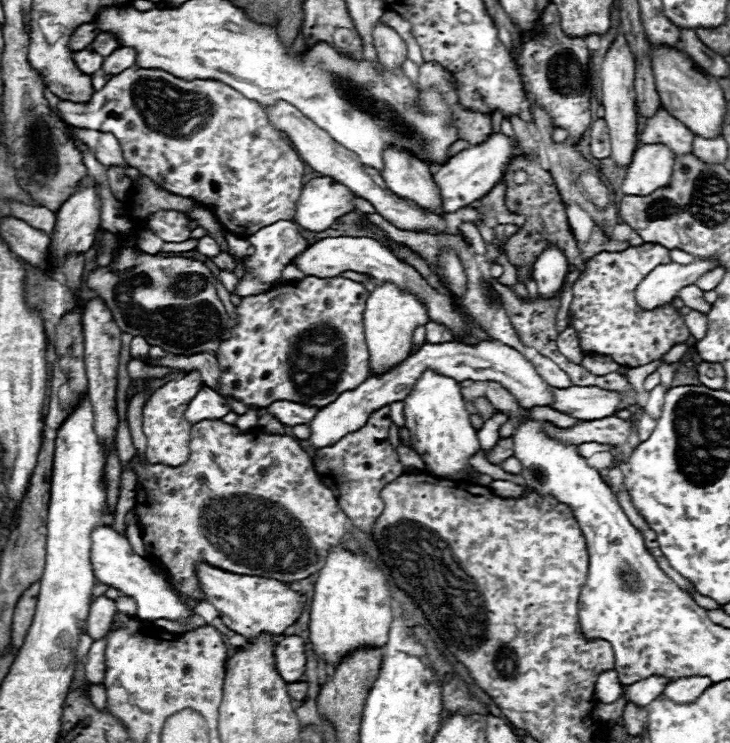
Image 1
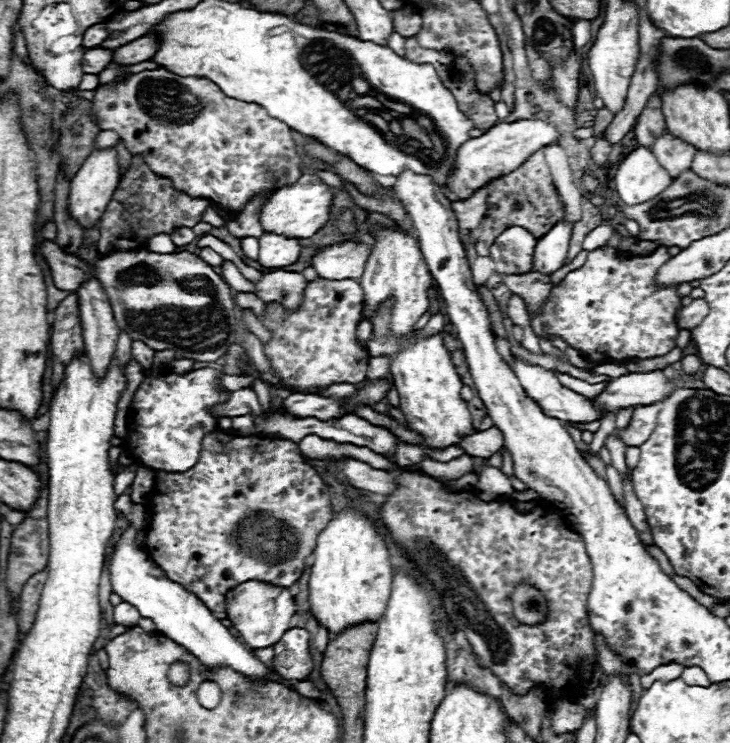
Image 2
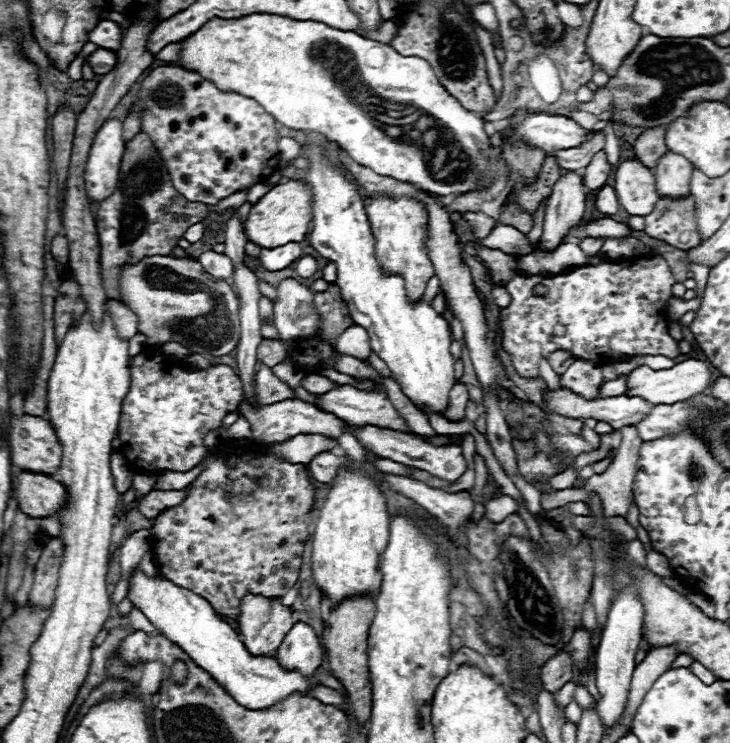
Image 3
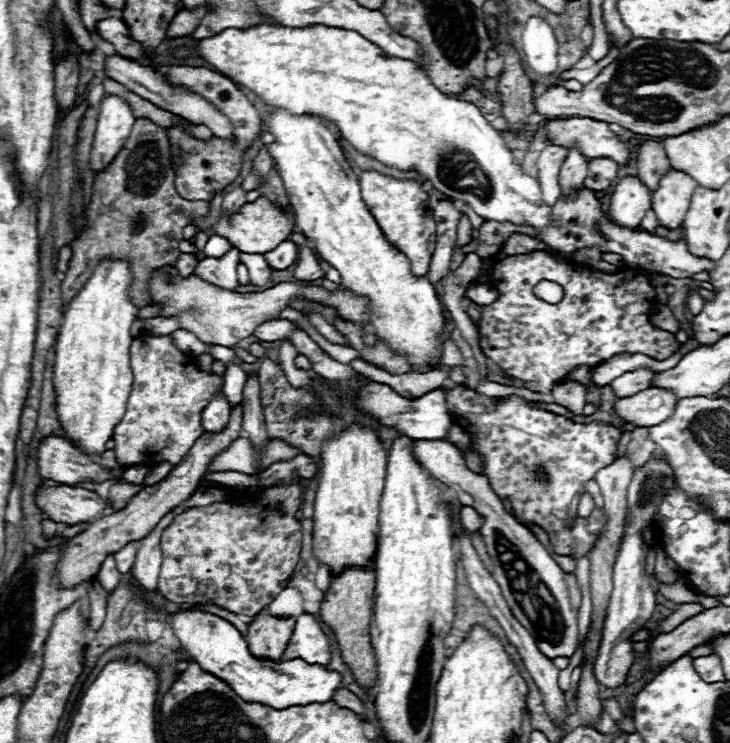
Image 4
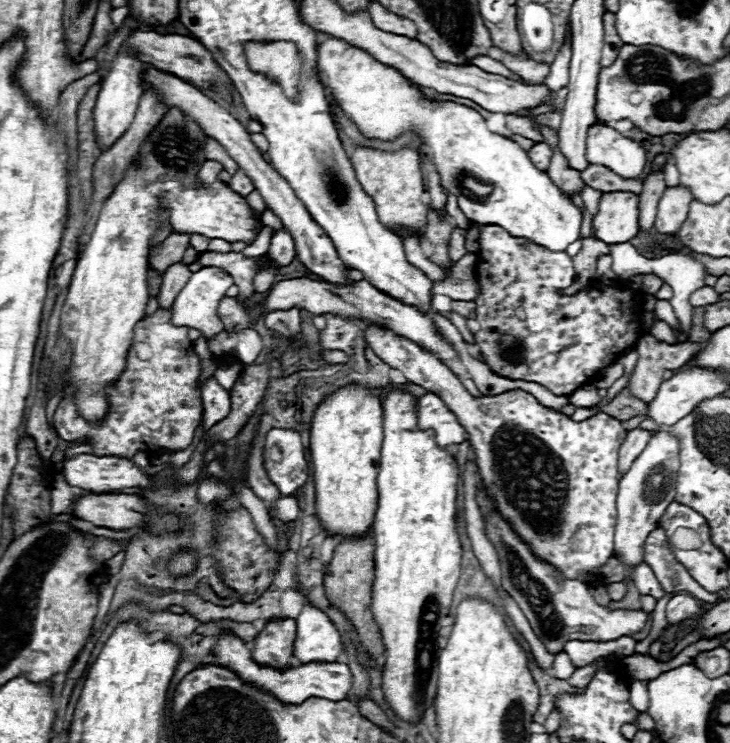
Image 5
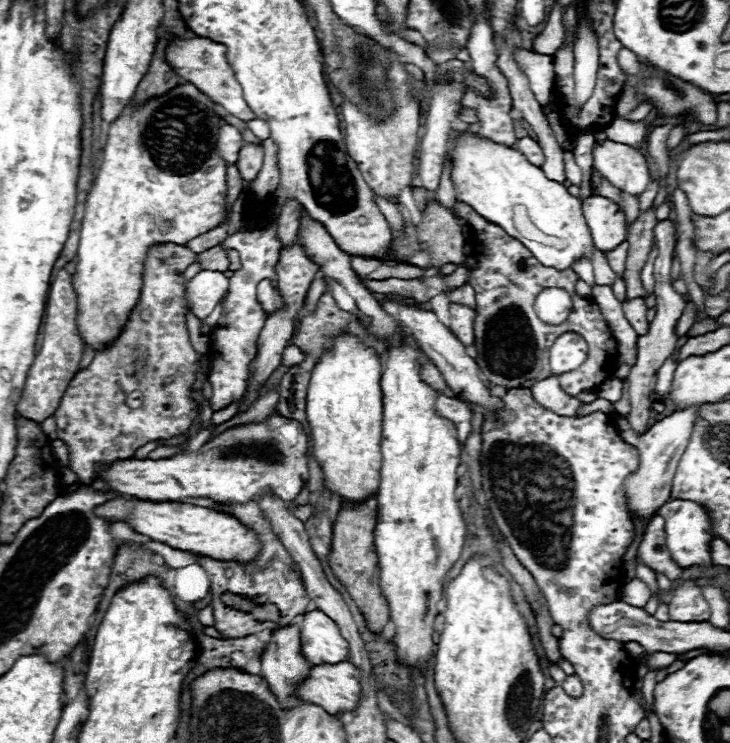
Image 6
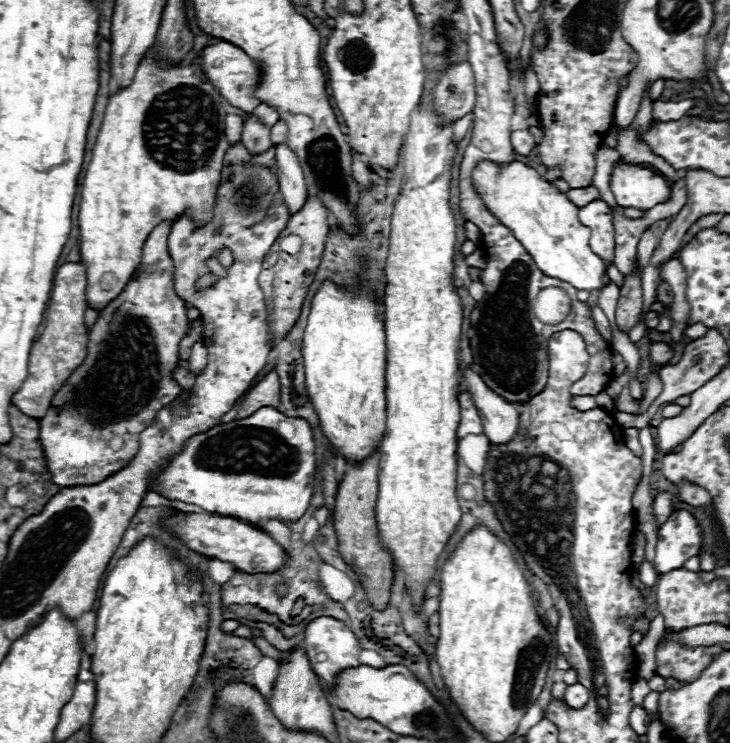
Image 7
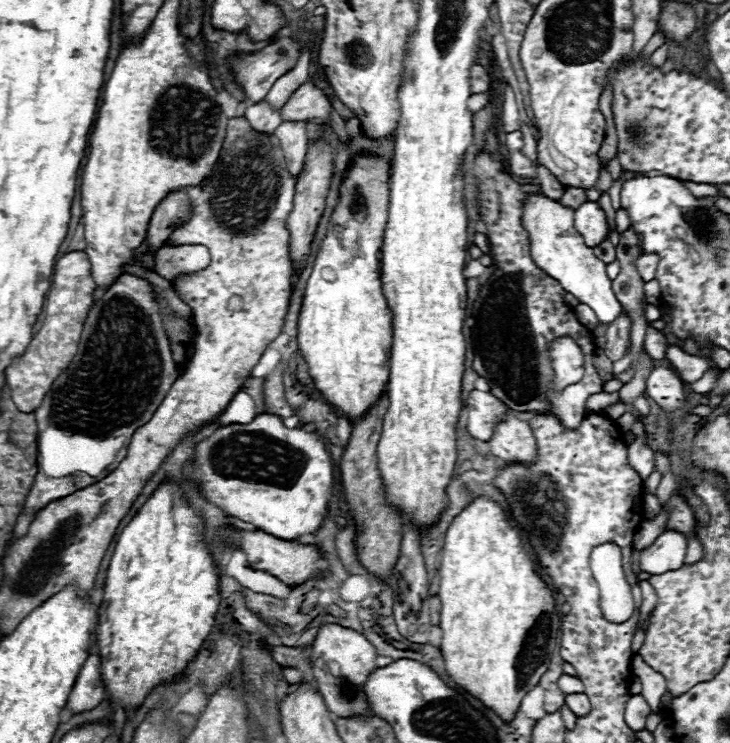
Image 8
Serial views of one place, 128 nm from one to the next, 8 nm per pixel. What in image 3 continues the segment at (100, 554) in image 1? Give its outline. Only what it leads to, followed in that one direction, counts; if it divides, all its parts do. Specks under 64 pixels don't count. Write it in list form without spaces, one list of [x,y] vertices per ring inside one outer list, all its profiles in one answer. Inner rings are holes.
[[[134,572],[130,580],[130,600],[134,606],[144,612],[144,616],[160,628],[160,632],[178,644],[200,668],[210,672],[210,676],[242,706],[250,710],[260,710],[282,702],[286,696],[298,692],[308,694],[310,688],[318,686],[316,680],[302,676],[298,670],[284,670],[274,658],[252,656],[238,634],[228,622],[224,622],[212,606],[202,600],[198,594],[178,588],[172,582],[156,576],[154,580],[146,578],[142,572]]]

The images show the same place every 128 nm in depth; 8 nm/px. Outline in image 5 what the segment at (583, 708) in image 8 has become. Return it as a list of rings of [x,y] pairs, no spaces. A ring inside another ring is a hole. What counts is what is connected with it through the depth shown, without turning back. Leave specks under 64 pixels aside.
[[[588,664],[584,668],[576,668],[576,672],[568,678],[568,684],[574,686],[574,688],[578,688],[578,690],[582,690],[582,688],[588,686],[588,682],[592,680],[592,676],[594,676],[594,666]]]

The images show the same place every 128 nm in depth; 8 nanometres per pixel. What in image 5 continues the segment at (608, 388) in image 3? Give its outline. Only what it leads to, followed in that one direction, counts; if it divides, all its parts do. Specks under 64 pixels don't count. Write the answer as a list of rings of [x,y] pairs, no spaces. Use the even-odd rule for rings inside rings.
[[[644,334],[638,338],[638,366],[630,378],[628,388],[634,396],[644,402],[654,400],[662,384],[664,370],[678,370],[686,366],[690,356],[696,356],[702,350],[702,344],[696,342],[678,342],[678,344],[658,344],[654,336]]]

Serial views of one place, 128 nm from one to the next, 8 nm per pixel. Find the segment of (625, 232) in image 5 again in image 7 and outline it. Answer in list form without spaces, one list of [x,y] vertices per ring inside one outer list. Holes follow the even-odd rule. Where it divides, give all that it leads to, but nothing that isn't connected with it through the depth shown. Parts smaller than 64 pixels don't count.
[[[594,200],[580,208],[578,220],[592,230],[590,248],[604,260],[614,260],[614,226],[612,212],[602,200]]]

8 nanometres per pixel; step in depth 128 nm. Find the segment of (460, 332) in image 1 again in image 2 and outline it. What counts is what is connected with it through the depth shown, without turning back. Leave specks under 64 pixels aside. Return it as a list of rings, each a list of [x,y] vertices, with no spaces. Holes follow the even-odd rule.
[[[338,242],[318,252],[312,258],[312,268],[318,272],[320,278],[326,280],[344,280],[344,278],[358,280],[364,272],[368,254],[370,254],[368,244]]]

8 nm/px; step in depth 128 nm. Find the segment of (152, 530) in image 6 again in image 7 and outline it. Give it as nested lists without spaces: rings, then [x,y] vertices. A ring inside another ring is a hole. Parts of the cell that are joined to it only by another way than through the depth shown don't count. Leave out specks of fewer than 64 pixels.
[[[190,512],[186,516],[172,516],[162,520],[162,526],[166,526],[174,536],[184,540],[184,544],[190,550],[196,550],[200,554],[212,556],[222,562],[234,564],[242,572],[278,572],[278,568],[286,562],[284,548],[266,532],[244,524],[242,520],[230,518],[230,516],[212,516],[212,514],[198,514]]]

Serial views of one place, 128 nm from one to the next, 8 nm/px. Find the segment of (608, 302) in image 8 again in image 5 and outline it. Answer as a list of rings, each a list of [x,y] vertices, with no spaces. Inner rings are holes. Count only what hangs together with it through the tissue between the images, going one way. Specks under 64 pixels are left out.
[[[334,36],[318,46],[318,74],[322,82],[326,78],[326,92],[338,100],[342,110],[352,118],[352,122],[356,122],[364,136],[394,140],[408,130],[418,132],[426,144],[426,152],[434,158],[444,190],[458,198],[460,210],[464,210],[470,220],[480,224],[498,224],[512,236],[532,240],[550,252],[564,252],[580,238],[582,214],[574,202],[550,180],[546,172],[538,170],[530,162],[528,154],[516,142],[490,132],[484,118],[472,108],[454,102],[428,100],[392,66],[374,60],[362,48]],[[460,174],[472,176],[482,184],[490,184],[492,192],[484,200],[478,200],[456,184]]]

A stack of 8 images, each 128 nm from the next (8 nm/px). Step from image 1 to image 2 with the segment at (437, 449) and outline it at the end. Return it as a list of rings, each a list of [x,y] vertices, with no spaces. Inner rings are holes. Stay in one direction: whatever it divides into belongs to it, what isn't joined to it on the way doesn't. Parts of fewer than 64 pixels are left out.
[[[386,298],[378,312],[372,316],[372,338],[366,344],[366,350],[372,358],[386,356],[390,358],[390,372],[394,376],[394,384],[400,394],[400,410],[404,412],[410,428],[420,432],[426,438],[426,446],[430,448],[448,448],[456,446],[462,436],[472,434],[472,418],[466,402],[460,398],[460,388],[464,386],[456,368],[452,364],[450,350],[444,346],[442,332],[418,338],[422,330],[412,330],[406,336],[394,338],[390,328],[394,298]]]

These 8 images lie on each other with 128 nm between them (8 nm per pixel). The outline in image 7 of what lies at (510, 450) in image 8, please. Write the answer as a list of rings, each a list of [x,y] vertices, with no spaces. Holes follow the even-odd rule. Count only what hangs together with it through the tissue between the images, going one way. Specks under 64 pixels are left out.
[[[466,370],[464,380],[466,390],[472,392],[474,404],[484,422],[486,438],[492,444],[508,444],[510,440],[514,440],[520,424],[520,414],[516,406],[508,404],[506,400],[502,400],[502,396],[492,392],[476,372]]]

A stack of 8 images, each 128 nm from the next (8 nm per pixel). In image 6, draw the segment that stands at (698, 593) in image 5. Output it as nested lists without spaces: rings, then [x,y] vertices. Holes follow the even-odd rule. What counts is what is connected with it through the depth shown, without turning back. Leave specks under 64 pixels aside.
[[[656,514],[656,516],[652,516],[650,524],[646,526],[646,532],[638,546],[638,554],[648,568],[652,568],[656,572],[664,572],[670,580],[678,580],[678,578],[682,578],[682,568],[672,562],[668,548],[664,544],[664,538],[666,538],[664,518]]]

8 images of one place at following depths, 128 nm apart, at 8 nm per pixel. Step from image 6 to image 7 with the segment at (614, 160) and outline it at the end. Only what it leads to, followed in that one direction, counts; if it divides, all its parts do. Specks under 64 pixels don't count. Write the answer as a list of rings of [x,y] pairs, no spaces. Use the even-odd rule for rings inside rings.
[[[626,164],[616,166],[612,176],[612,192],[620,206],[636,208],[642,212],[672,200],[672,190],[662,176],[646,168]]]

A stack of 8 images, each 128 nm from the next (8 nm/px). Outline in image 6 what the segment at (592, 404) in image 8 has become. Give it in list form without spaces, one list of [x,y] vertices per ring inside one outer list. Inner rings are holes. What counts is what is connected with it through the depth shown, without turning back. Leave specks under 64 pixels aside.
[[[546,378],[538,384],[532,386],[532,394],[538,400],[538,404],[550,408],[552,412],[560,414],[560,416],[574,416],[578,412],[580,406],[584,406],[584,402],[580,402],[578,398],[566,394],[560,384],[558,378]]]

